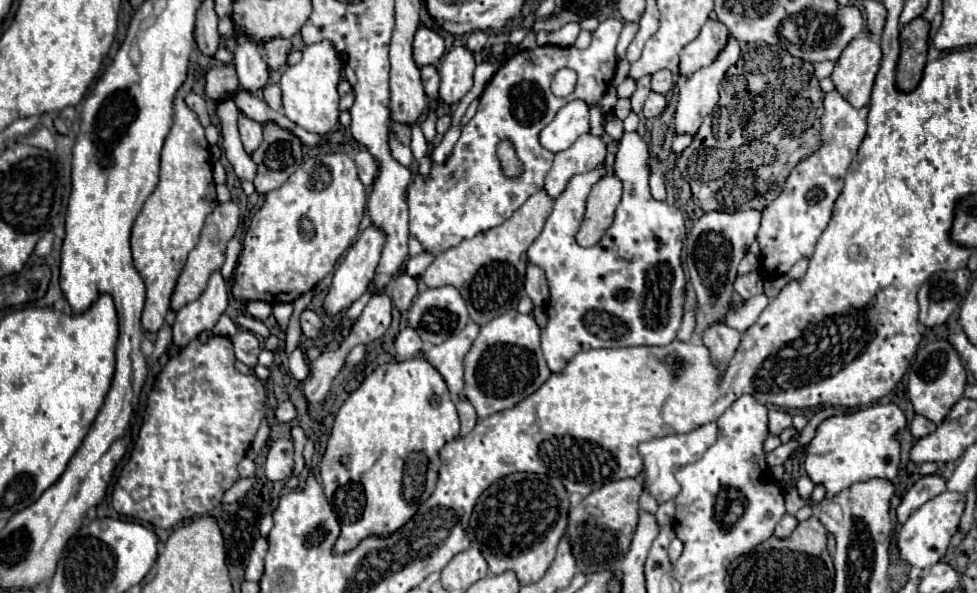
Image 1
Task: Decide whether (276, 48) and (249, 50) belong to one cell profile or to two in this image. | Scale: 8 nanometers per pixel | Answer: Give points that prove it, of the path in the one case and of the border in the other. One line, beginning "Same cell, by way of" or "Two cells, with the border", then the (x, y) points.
Two cells, with the border (262, 46), (263, 58), (267, 62), (267, 67), (269, 68), (270, 74), (272, 76)

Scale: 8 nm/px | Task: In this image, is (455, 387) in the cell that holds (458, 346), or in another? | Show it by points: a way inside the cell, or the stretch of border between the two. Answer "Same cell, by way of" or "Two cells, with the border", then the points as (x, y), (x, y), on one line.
Same cell, by way of (452, 349), (456, 366)

